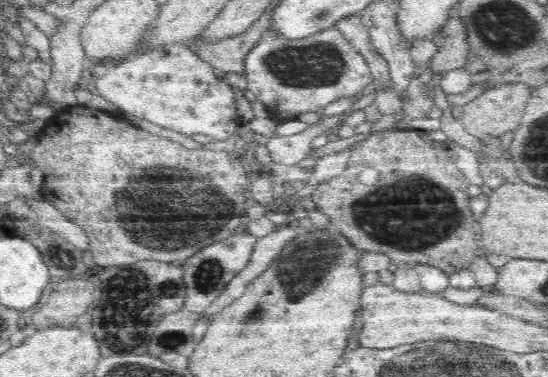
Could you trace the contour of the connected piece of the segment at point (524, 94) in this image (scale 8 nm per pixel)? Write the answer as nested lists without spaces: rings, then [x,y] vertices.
[[[510,82],[487,87],[478,97],[459,107],[461,114],[458,115],[458,118],[464,129],[480,141],[490,136],[502,136],[520,125],[520,119],[522,119],[526,103],[530,99],[531,91],[532,88],[523,82]]]

